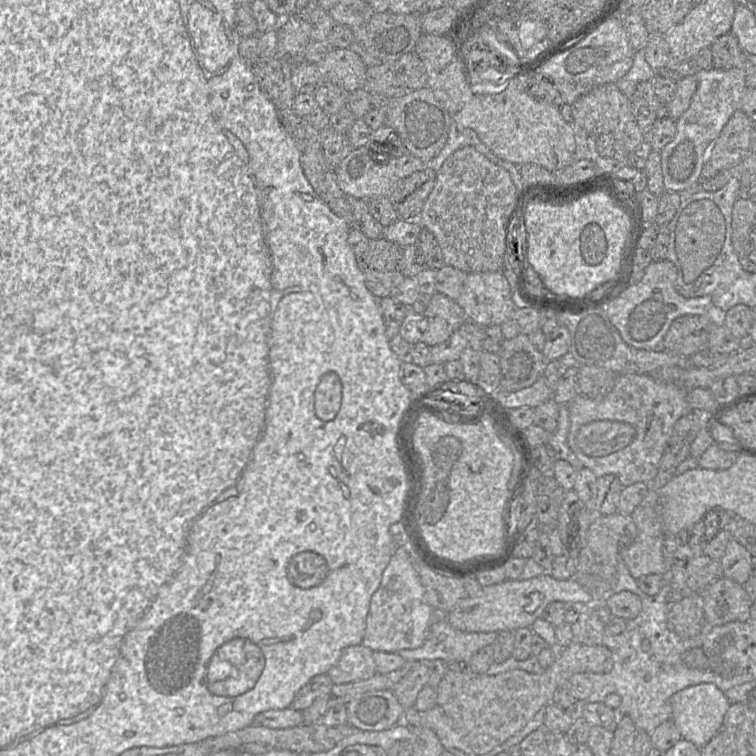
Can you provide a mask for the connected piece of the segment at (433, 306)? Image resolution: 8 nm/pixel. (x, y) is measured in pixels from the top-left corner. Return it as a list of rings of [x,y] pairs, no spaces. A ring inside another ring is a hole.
[[[434,293],[421,320],[422,342],[433,347],[448,340],[467,320],[464,310],[441,293]]]

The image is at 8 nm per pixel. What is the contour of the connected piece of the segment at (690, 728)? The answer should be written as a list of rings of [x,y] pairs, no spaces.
[[[702,683],[685,688],[671,698],[671,720],[679,730],[681,737],[692,742],[698,748],[705,746],[720,730],[723,718],[730,702],[713,683]]]

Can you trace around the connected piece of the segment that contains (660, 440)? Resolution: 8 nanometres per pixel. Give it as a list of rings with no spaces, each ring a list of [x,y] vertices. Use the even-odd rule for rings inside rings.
[[[618,374],[613,388],[603,399],[590,399],[577,394],[568,404],[570,428],[568,446],[597,477],[614,475],[623,488],[637,482],[650,484],[655,478],[666,443],[675,423],[691,412],[686,401],[687,390],[676,385],[657,381],[648,375]]]

